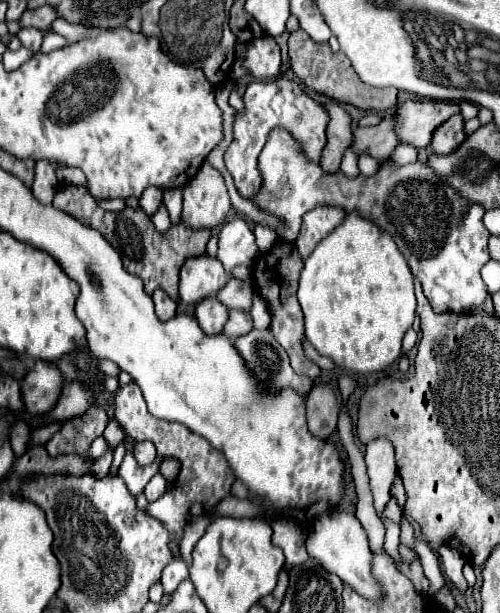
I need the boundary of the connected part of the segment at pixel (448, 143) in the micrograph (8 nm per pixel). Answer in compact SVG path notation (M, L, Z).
M457 114L457 116L449 118L445 124L441 124L433 134L433 142L431 142L433 150L443 156L457 150L457 146L461 146L461 142L465 142L465 138L467 138L463 124L465 122L463 122L461 114Z

